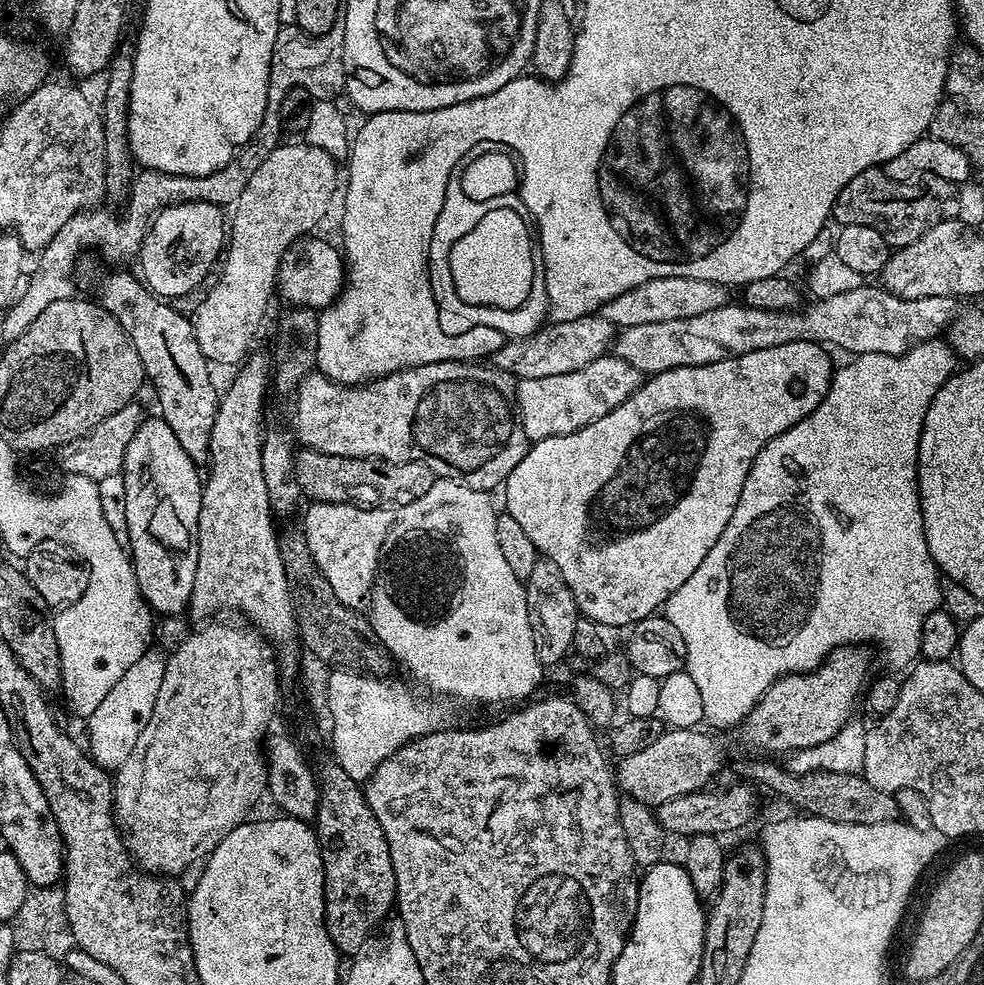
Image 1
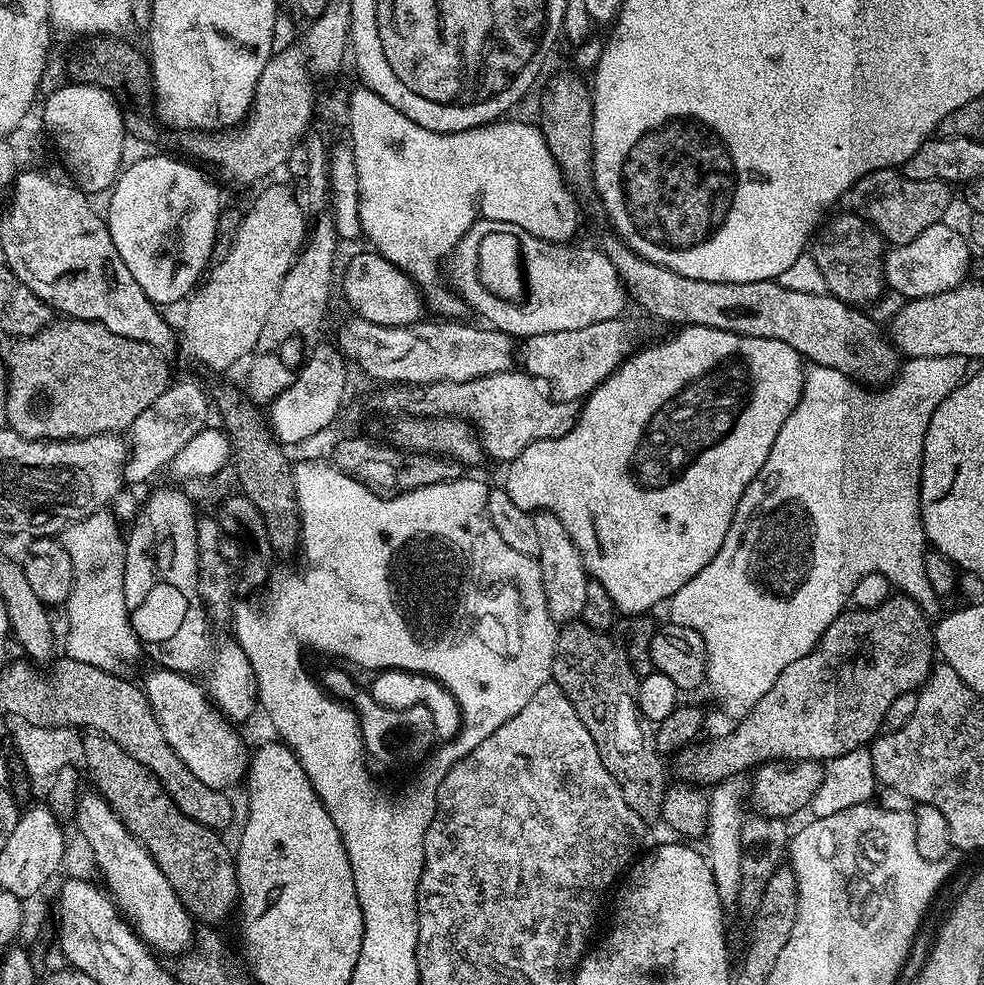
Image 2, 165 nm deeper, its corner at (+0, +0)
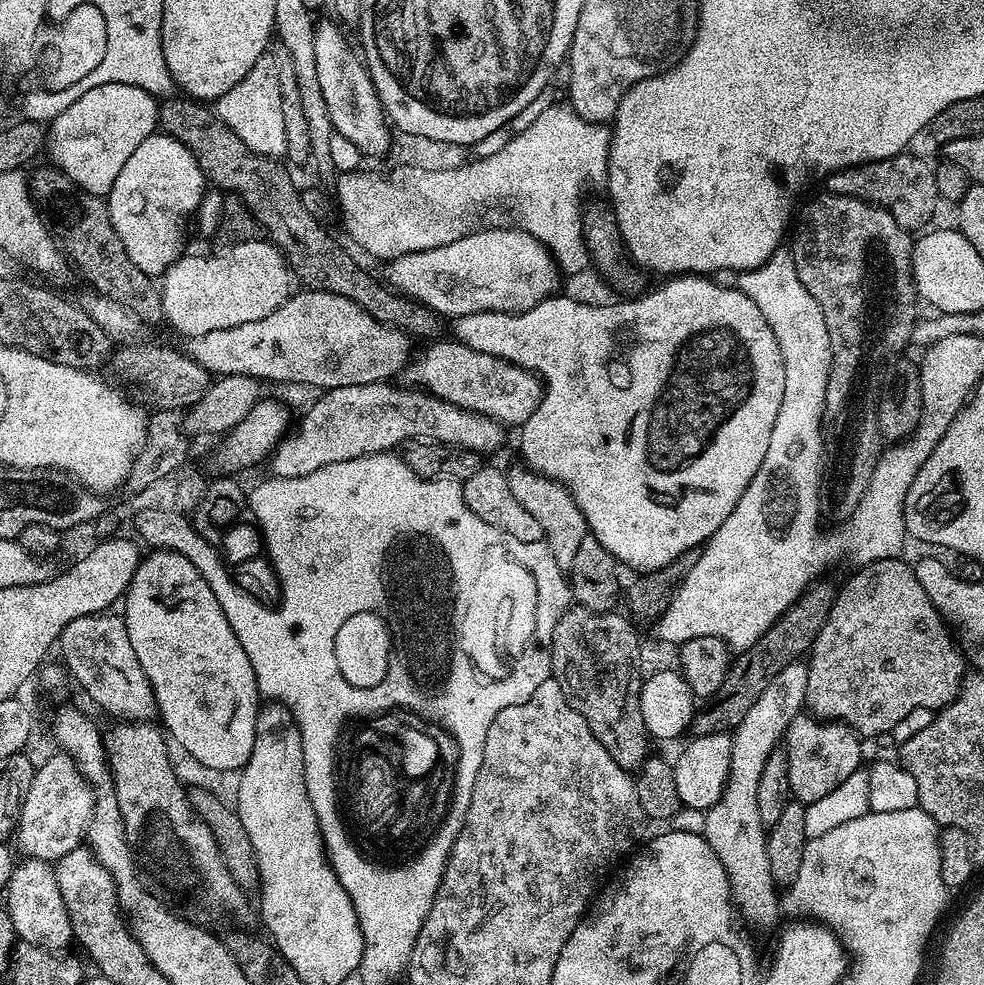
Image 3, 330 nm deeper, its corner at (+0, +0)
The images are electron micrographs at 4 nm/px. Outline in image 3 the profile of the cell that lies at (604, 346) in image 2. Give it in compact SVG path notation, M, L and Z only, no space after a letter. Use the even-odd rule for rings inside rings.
M455 338L444 339L429 343L425 347L429 348L405 367L402 373L405 385L430 392L467 412L477 412L505 426L524 424L526 418L534 414L544 393L543 383L536 373L519 368L511 360L503 360L500 356L470 350L470 346Z

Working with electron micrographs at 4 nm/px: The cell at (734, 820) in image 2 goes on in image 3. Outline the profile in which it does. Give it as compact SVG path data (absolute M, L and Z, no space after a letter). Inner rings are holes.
M803 659L790 662L790 666L786 666L783 670L778 670L778 674L770 681L770 686L766 686L766 690L762 690L762 694L758 694L758 702L754 702L754 706L750 706L750 710L746 713L746 718L742 718L742 722L731 733L732 749L730 750L730 768L728 780L725 783L725 788L722 790L721 797L714 802L712 808L703 813L704 828L702 827L702 835L704 841L710 846L710 850L714 850L714 854L718 854L718 862L722 862L722 872L726 874L726 878L730 882L730 894L732 895L732 903L735 911L738 913L739 919L744 920L748 924L753 924L756 928L768 928L780 916L780 900L782 904L782 896L778 893L778 885L774 882L774 874L770 874L770 858L766 854L766 846L768 838L766 835L766 825L762 822L762 814L758 814L758 781L762 774L763 767L766 766L766 758L770 758L770 754L783 741L786 730L790 726L790 722L794 722L794 718L801 715L802 709L805 707L804 699L806 698L806 682L808 681L808 666Z

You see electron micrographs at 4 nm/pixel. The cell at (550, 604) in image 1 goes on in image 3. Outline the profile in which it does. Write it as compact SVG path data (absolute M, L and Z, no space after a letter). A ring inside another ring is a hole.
M527 466L519 467L507 469L510 490L514 493L514 498L518 498L518 502L522 502L522 506L526 506L526 510L530 510L534 518L538 518L538 523L544 531L543 543L548 545L550 554L554 554L554 562L558 562L558 566L566 570L574 562L582 538L590 534L586 518L582 510L578 510L578 502L574 502L574 498L557 480L541 476Z

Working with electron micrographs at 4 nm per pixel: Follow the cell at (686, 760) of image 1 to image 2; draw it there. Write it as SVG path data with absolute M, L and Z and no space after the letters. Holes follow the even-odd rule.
M892 594L889 600L881 602L877 608L856 608L841 612L840 617L832 623L826 630L826 634L822 634L819 642L812 647L810 654L802 654L802 658L798 658L794 662L790 662L786 666L786 670L782 670L778 674L778 678L772 682L772 685L766 690L766 694L762 694L762 698L751 710L748 715L739 721L740 724L733 732L728 732L725 736L720 736L717 740L712 740L709 744L704 744L697 750L694 758L694 776L695 783L700 786L715 786L721 780L728 779L743 773L743 768L749 770L755 769L761 764L766 764L770 760L815 760L817 762L827 762L838 758L842 754L850 754L850 750L858 750L859 748L871 745L877 736L881 735L882 729L885 727L887 718L887 710L894 698L903 692L915 692L920 685L928 679L928 675L932 673L934 667L934 632L930 627L929 617L918 607L910 597L903 594Z

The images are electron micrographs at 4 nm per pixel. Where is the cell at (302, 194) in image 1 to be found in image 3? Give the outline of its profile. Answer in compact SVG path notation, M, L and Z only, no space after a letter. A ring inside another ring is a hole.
M257 238L250 242L233 244L231 245L230 252L232 252L232 256L212 256L209 260L204 256L192 256L189 258L188 264L186 262L187 259L181 258L177 260L175 264L169 266L168 271L164 273L162 283L159 285L160 298L162 300L162 306L164 307L164 318L169 325L172 323L173 326L181 332L181 337L187 338L189 336L210 334L210 332L214 330L226 330L227 328L233 328L234 326L242 326L242 322L258 322L258 318L266 318L266 314L273 312L283 300L288 299L290 295L290 289L288 289L290 269L287 260L284 258L284 253L272 243L271 239Z

